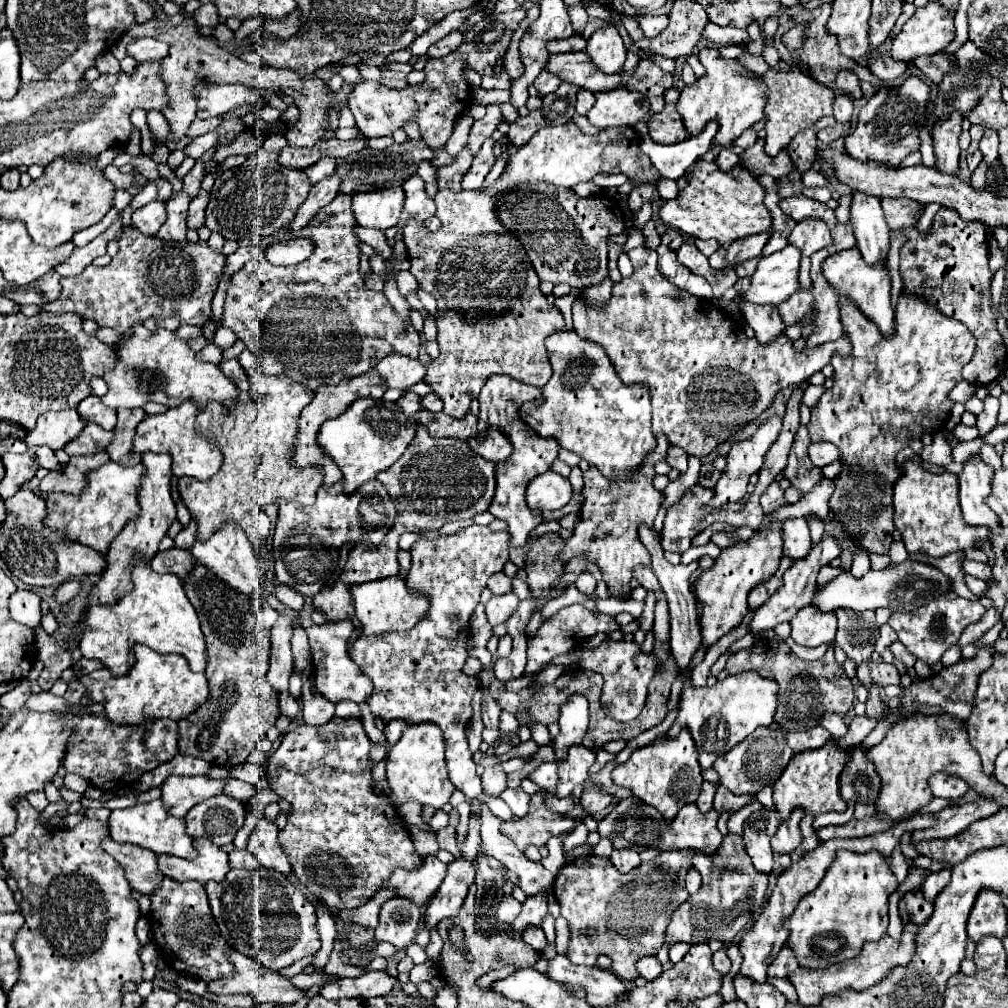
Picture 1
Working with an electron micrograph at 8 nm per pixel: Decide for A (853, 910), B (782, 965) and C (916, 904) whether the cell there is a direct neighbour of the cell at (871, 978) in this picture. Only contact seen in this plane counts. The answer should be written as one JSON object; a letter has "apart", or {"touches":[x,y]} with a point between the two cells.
{"A":{"touches":[868,941]},"B":{"touches":[793,972]},"C":{"touches":[912,921]}}

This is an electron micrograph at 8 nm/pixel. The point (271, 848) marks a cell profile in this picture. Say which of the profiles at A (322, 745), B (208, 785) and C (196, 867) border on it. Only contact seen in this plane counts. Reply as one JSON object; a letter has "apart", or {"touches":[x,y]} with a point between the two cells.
{"A":{"touches":[281,845]},"B":"apart","C":"apart"}

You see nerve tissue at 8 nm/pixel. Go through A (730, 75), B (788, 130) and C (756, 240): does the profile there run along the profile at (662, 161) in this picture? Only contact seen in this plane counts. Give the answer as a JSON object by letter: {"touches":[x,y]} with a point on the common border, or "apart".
{"A":{"touches":[705,125]},"B":"apart","C":"apart"}

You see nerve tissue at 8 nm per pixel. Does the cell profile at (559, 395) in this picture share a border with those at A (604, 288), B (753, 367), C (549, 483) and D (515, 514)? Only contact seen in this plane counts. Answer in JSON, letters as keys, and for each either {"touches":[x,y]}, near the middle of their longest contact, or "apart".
{"A":"apart","B":{"touches":[618,374]},"C":"apart","D":{"touches":[530,426]}}

